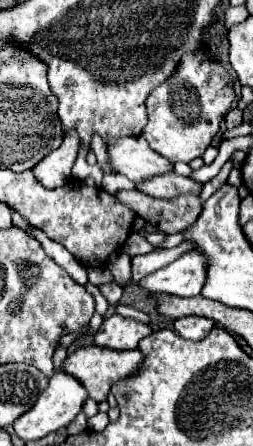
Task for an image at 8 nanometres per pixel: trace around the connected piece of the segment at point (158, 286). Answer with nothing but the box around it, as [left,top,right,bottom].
[139,250,209,296]

